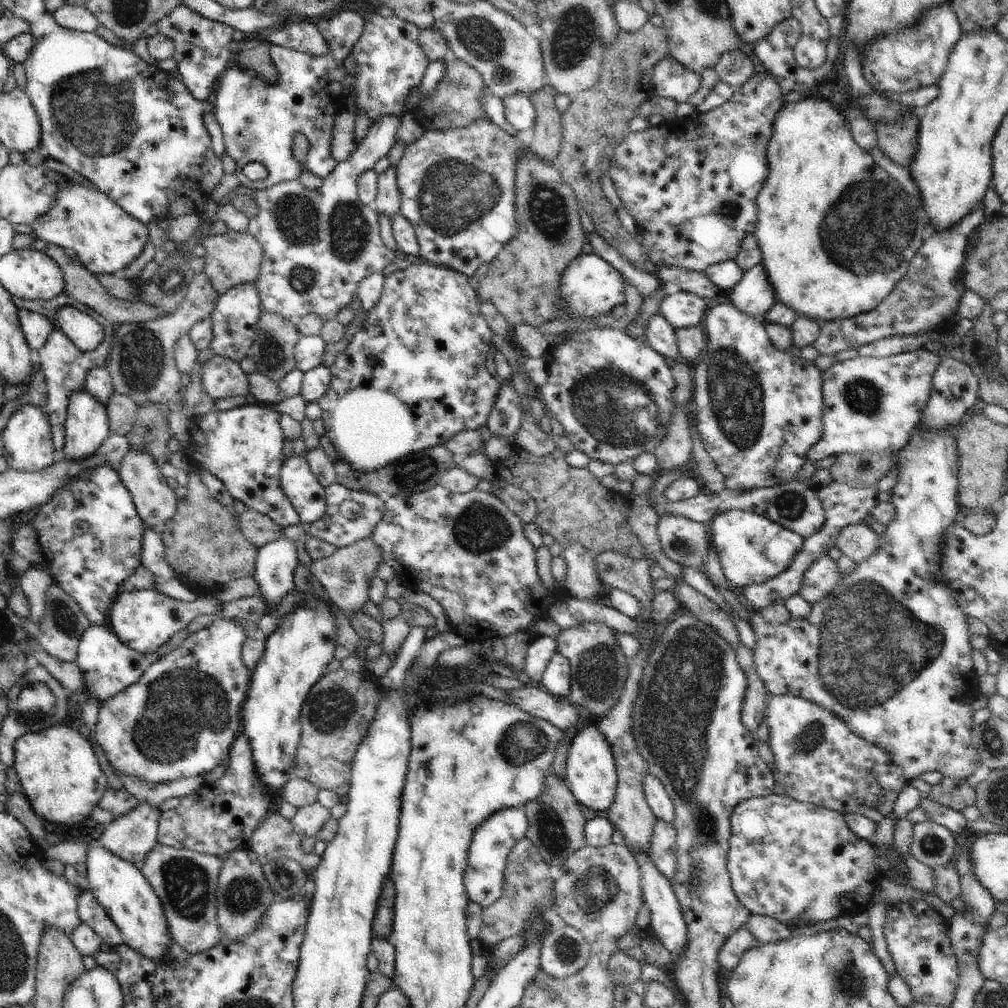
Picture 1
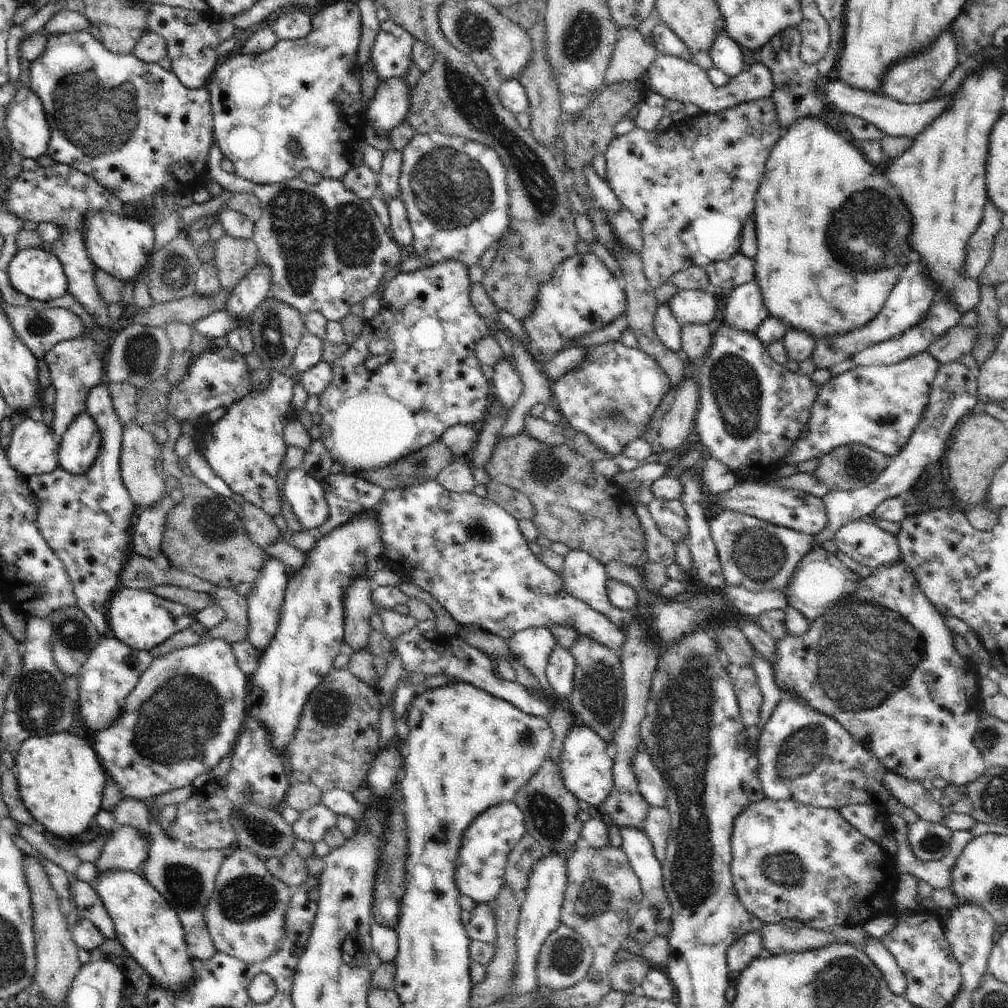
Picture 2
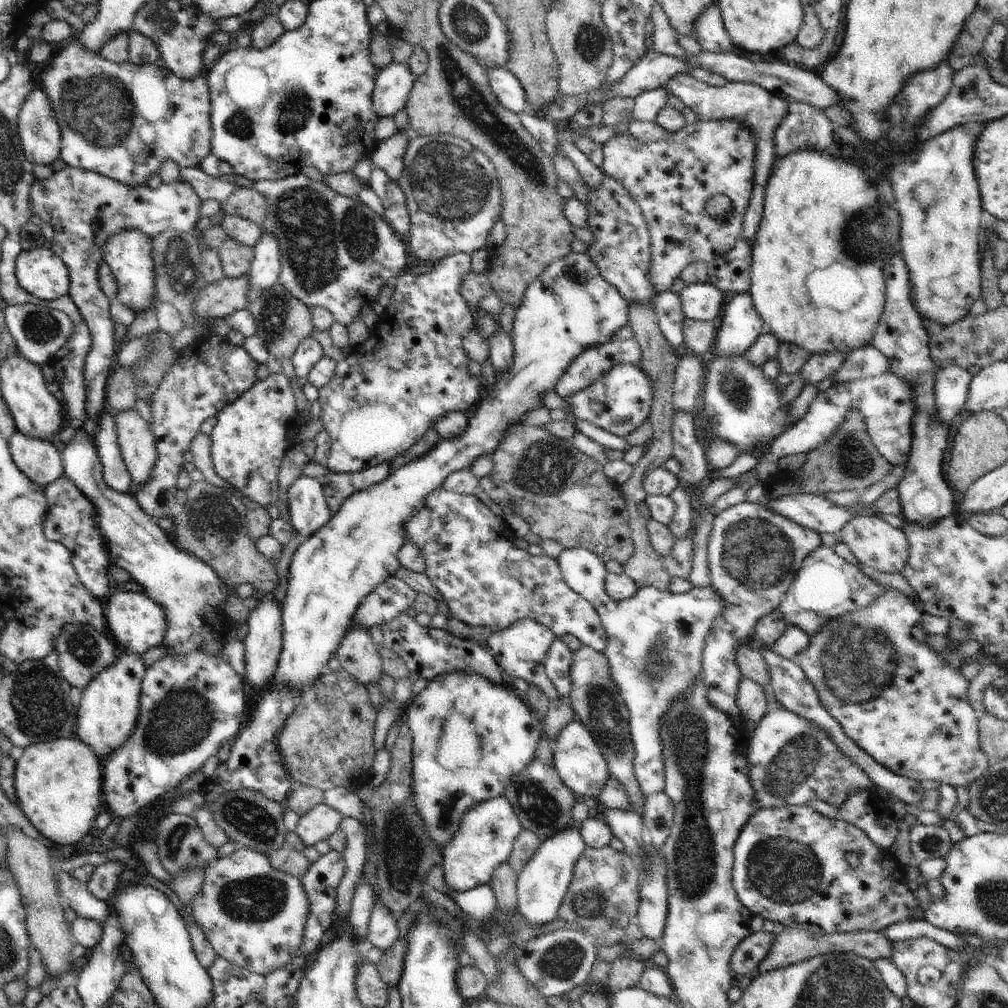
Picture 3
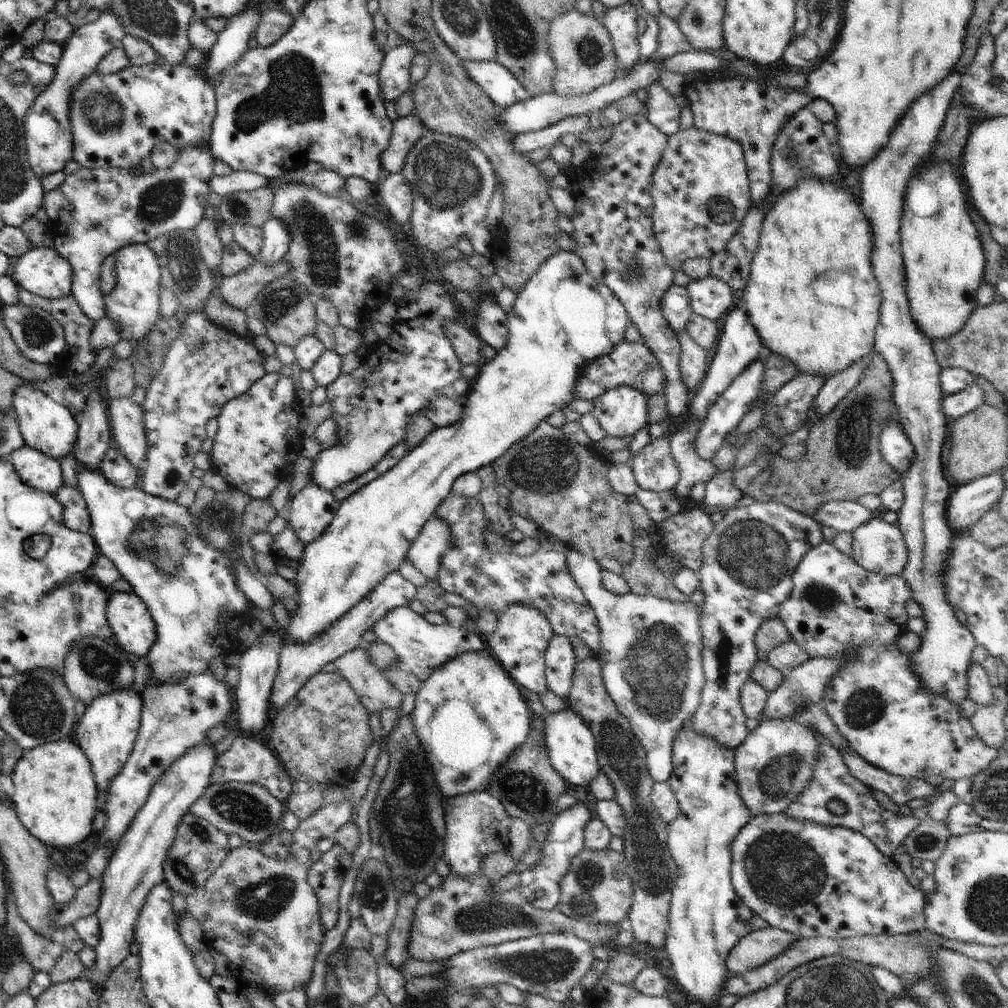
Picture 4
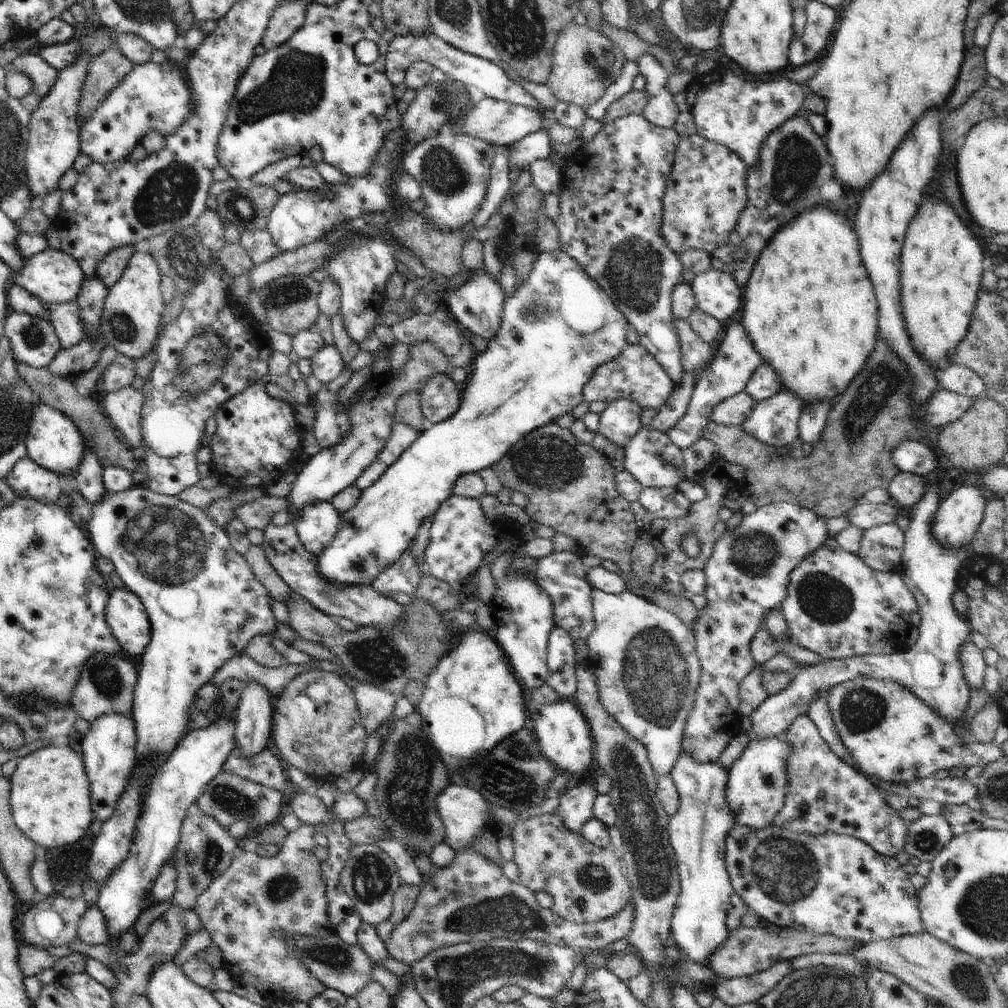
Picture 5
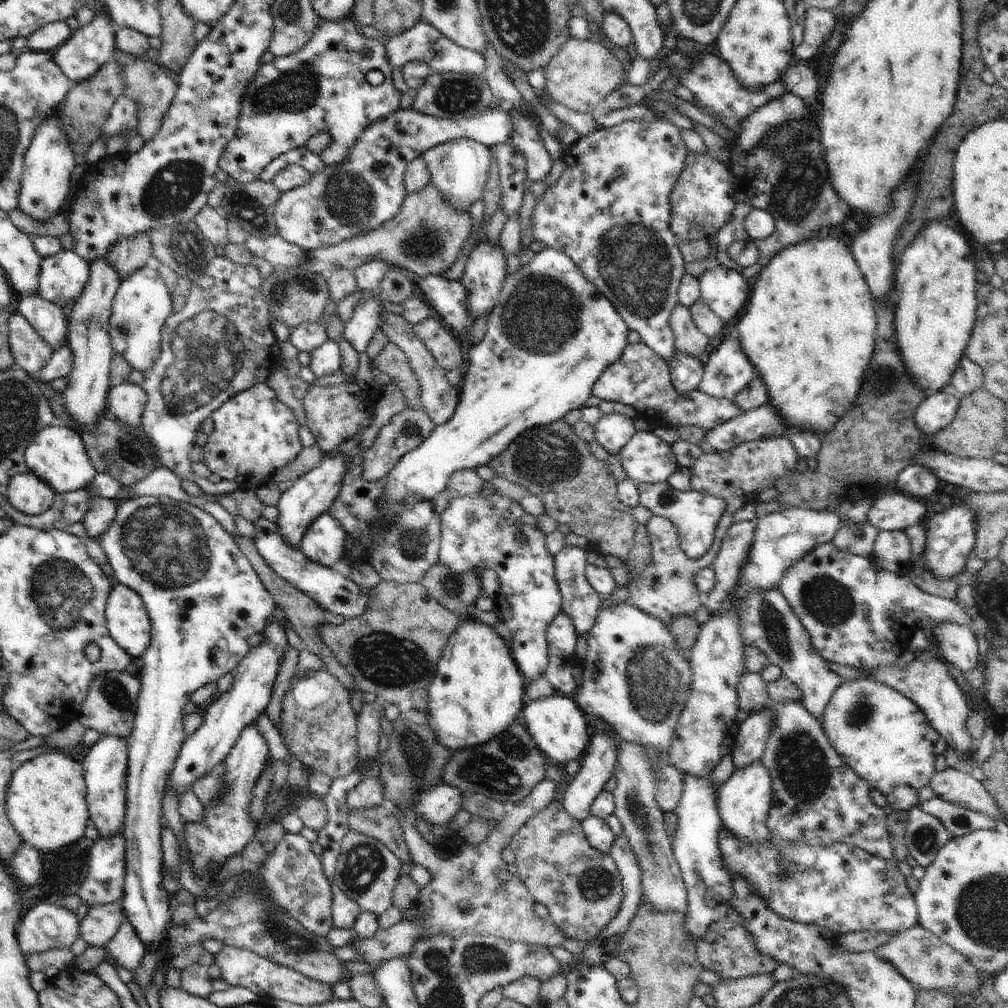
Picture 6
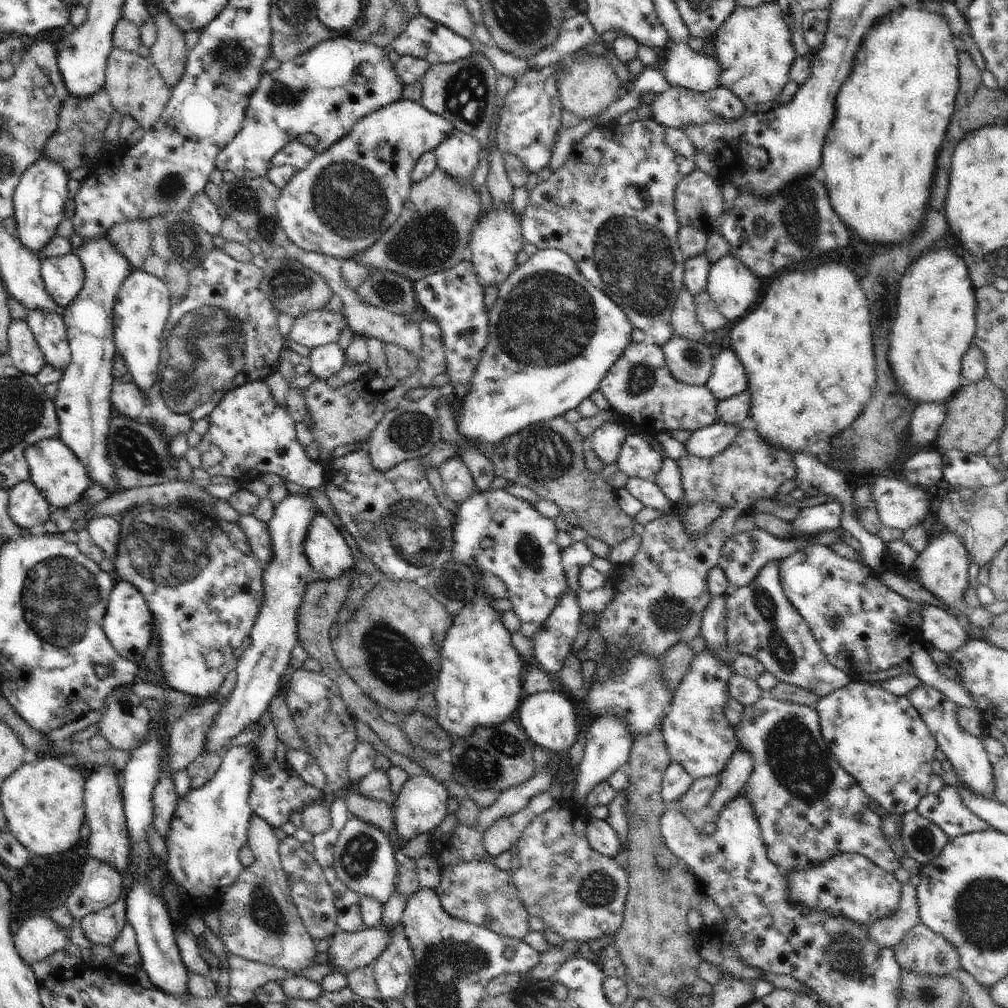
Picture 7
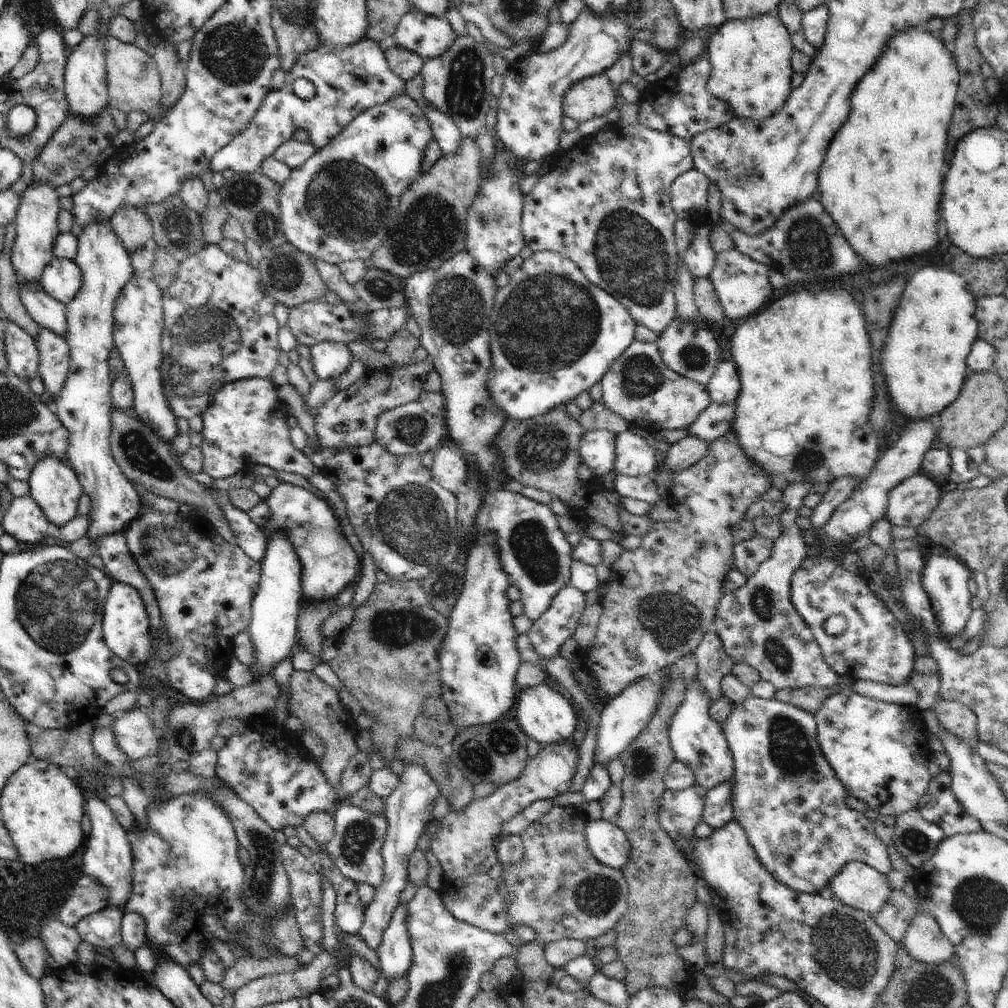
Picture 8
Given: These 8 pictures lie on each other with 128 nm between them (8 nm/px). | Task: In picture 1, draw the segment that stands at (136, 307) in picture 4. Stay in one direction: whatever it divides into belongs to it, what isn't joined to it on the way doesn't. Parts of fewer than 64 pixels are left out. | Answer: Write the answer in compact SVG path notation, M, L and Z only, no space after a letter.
M66 184L56 204L31 224L33 233L42 240L75 253L79 261L95 275L119 274L130 266L148 244L148 227L132 218L119 204L96 187Z

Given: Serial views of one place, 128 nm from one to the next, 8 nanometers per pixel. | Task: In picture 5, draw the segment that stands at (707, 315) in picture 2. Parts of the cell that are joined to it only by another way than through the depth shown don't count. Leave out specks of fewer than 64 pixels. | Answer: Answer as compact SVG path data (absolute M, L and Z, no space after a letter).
M711 266L691 282L696 306L702 312L726 322L743 305L743 291L734 276Z

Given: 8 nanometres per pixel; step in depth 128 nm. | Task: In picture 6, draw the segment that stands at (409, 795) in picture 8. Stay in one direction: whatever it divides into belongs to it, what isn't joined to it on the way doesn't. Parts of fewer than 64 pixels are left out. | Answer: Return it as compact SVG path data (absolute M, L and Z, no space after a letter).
M440 782L420 792L414 804L414 814L420 818L424 817L426 822L434 826L442 826L454 820L462 804L464 804L462 791L455 786Z

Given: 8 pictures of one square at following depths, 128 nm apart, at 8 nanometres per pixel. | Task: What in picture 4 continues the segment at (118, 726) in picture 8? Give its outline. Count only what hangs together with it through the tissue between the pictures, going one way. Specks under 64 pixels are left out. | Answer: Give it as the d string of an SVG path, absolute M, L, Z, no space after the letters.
M95 636L80 638L74 642L64 660L64 684L76 702L90 706L100 694L112 694L118 690L132 690L134 683L134 666L128 655L114 642L102 640Z

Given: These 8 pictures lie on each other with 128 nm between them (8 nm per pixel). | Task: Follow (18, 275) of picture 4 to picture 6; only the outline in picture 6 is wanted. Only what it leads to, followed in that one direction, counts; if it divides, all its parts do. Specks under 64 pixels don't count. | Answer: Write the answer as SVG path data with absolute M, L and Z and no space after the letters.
M62 249L56 256L43 258L38 272L38 295L69 311L89 279L89 263L76 252Z

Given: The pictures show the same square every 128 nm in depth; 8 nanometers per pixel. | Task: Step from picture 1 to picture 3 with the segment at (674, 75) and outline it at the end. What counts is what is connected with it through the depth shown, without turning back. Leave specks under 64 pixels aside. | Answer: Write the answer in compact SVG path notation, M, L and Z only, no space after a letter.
M678 74L674 76L666 86L663 86L671 96L674 94L680 98L685 106L691 108L697 116L698 121L709 120L736 120L738 124L744 124L752 130L756 138L756 158L754 158L754 190L750 198L749 206L745 214L741 236L753 241L756 236L757 228L762 222L764 197L766 196L766 186L770 172L775 167L775 142L774 135L776 128L782 124L782 120L788 114L790 102L776 96L775 93L768 92L756 84L746 84L745 82L726 82L724 86L714 86L698 80L693 75Z

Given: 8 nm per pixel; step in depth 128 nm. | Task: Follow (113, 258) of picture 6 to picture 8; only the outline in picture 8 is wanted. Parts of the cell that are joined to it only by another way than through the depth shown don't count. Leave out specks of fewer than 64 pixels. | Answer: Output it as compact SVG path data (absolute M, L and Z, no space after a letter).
M122 206L114 212L110 226L130 254L152 244L153 226L144 209Z

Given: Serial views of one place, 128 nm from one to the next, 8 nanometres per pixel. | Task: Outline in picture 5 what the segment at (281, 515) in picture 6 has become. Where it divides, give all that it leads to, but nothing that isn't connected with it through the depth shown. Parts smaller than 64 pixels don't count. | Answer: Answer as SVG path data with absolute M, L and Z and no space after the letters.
M417 342L411 345L410 358L404 368L398 372L396 378L392 378L391 368L386 363L383 368L378 368L369 374L368 390L359 390L358 404L347 406L348 418L352 422L350 434L340 440L338 444L321 449L318 454L311 457L304 468L297 472L292 490L285 497L290 502L289 514L298 514L308 504L330 502L336 494L352 484L362 474L362 471L376 460L376 456L386 446L388 438L392 436L392 424L398 421L398 417L395 415L396 404L400 396L410 390L421 393L424 384L428 384L428 380L432 376L436 376L436 372L450 374L453 370L449 368L448 358L444 356L444 352L436 348L432 342Z

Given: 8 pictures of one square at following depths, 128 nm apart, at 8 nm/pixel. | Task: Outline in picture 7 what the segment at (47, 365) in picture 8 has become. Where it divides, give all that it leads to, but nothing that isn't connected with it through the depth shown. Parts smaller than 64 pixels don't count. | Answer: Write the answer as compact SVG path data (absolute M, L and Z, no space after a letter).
M46 310L29 311L25 320L44 354L46 362L64 372L71 359L63 316Z

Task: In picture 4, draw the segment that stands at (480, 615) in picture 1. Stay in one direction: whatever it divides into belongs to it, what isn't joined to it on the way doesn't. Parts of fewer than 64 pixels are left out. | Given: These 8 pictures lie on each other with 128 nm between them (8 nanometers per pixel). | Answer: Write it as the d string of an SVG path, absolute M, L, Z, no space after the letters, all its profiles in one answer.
M448 496L434 512L436 518L448 522L452 546L442 556L440 572L435 580L444 591L462 596L472 608L492 610L500 616L506 606L526 604L540 610L552 624L555 634L580 637L595 654L600 652L600 627L594 609L568 570L567 554L545 546L531 555L492 552L484 544L490 522L478 497Z

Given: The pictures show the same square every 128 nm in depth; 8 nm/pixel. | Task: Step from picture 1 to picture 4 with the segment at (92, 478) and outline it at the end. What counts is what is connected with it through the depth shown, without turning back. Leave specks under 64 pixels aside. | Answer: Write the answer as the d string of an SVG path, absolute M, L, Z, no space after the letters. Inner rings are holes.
M113 444L104 454L100 469L106 480L115 487L130 489L139 486L141 472ZM62 488L53 494L64 506L64 524L66 528L76 530L79 533L88 533L91 527L91 520L87 511L87 504L83 494L76 488Z

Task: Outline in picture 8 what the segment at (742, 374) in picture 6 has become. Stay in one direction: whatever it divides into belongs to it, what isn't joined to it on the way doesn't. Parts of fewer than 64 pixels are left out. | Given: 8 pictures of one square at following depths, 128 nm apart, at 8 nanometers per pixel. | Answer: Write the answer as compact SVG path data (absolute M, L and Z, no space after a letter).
M720 361L712 378L705 384L710 400L714 404L735 404L740 394L740 375L733 362Z

